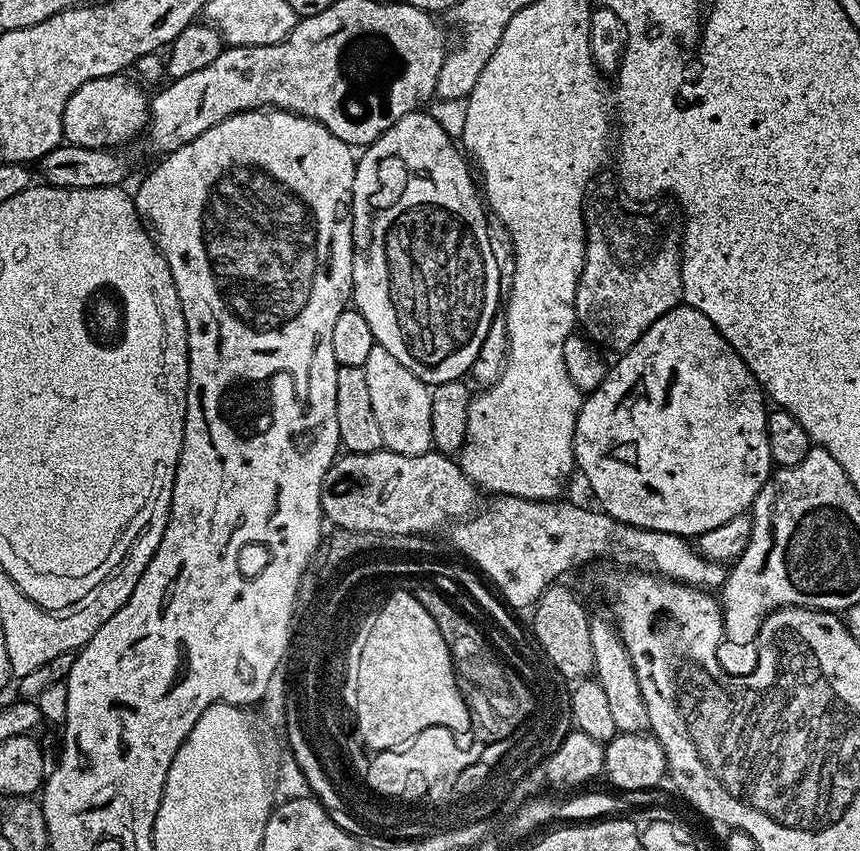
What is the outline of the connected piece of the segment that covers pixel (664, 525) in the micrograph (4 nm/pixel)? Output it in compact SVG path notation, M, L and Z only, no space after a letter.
M681 306L662 314L662 318L655 320L642 334L642 338L634 342L634 346L619 353L617 360L620 361L613 368L611 365L605 371L604 381L593 392L583 397L572 443L575 467L584 475L589 490L596 495L596 500L600 503L597 505L624 524L646 530L658 530L666 534L678 534L685 538L695 538L706 530L714 530L714 526L722 526L722 522L730 522L730 518L745 515L751 509L768 477L772 475L774 465L770 454L770 442L766 438L769 409L764 408L764 404L766 405L764 389L754 378L746 362L742 362L734 346L730 346L730 342L722 338L722 334L714 326L714 322L706 318L706 314Z

